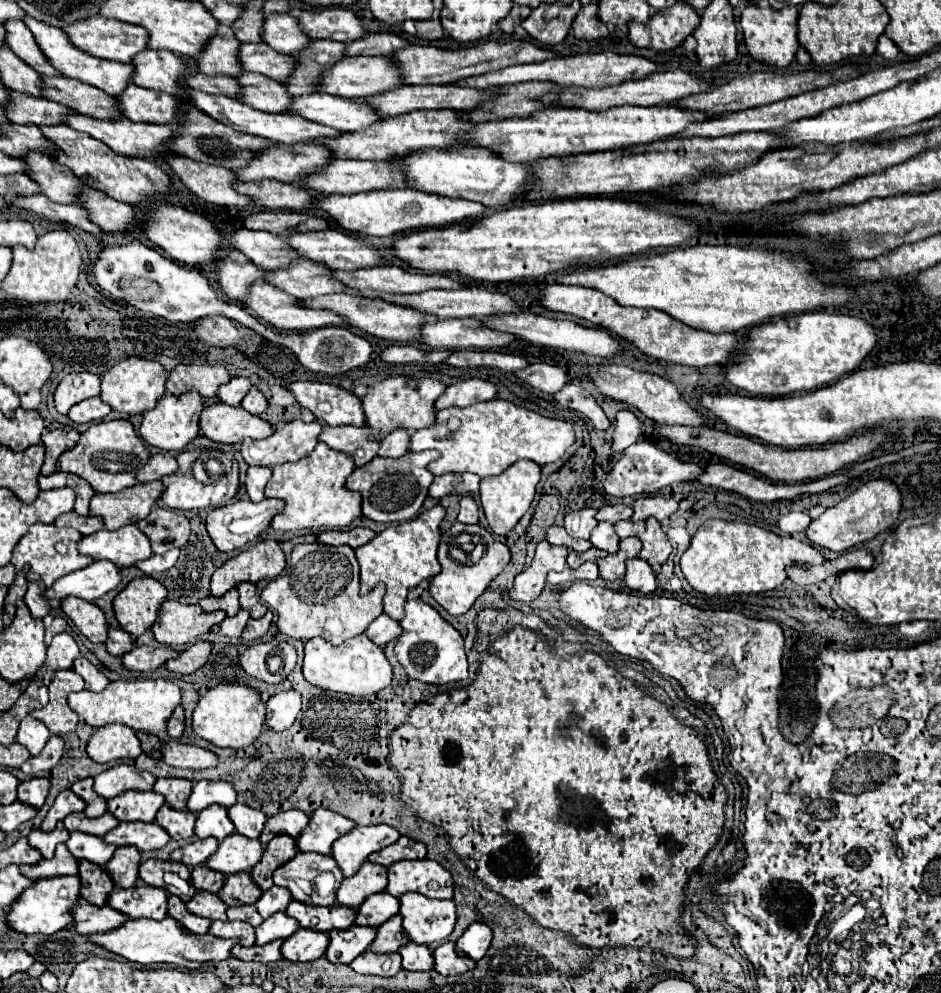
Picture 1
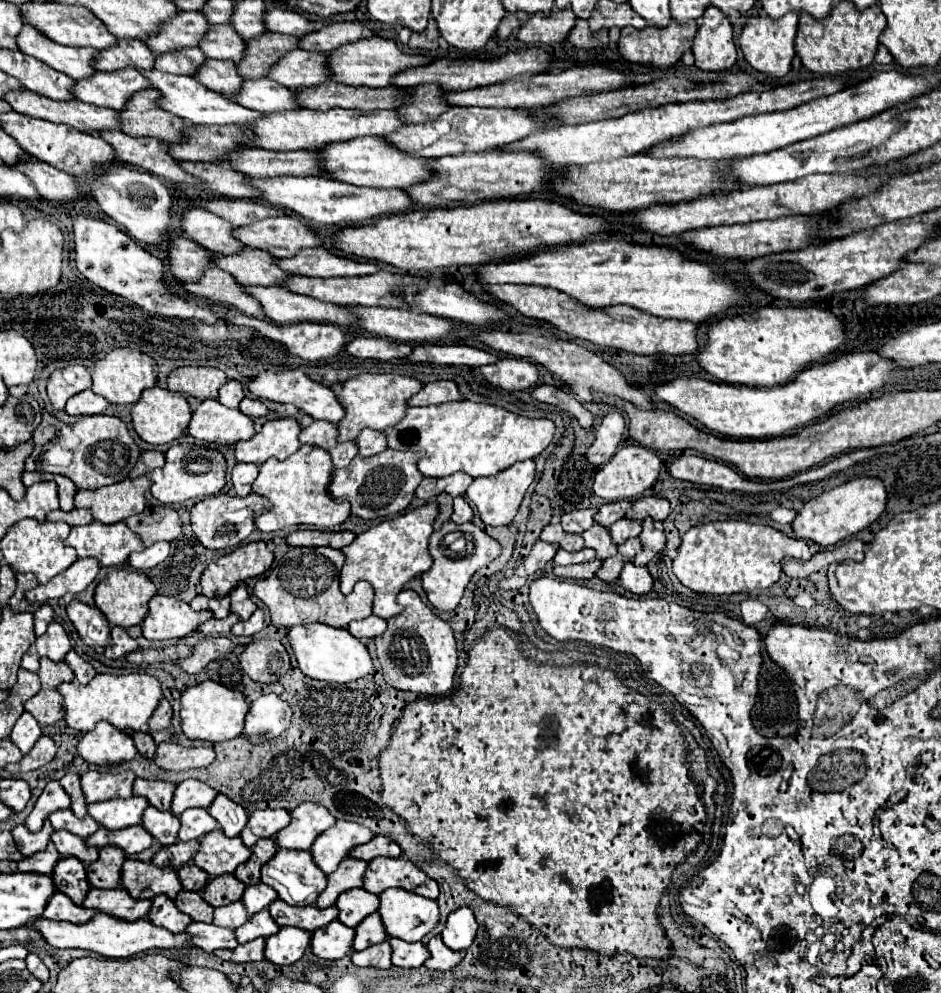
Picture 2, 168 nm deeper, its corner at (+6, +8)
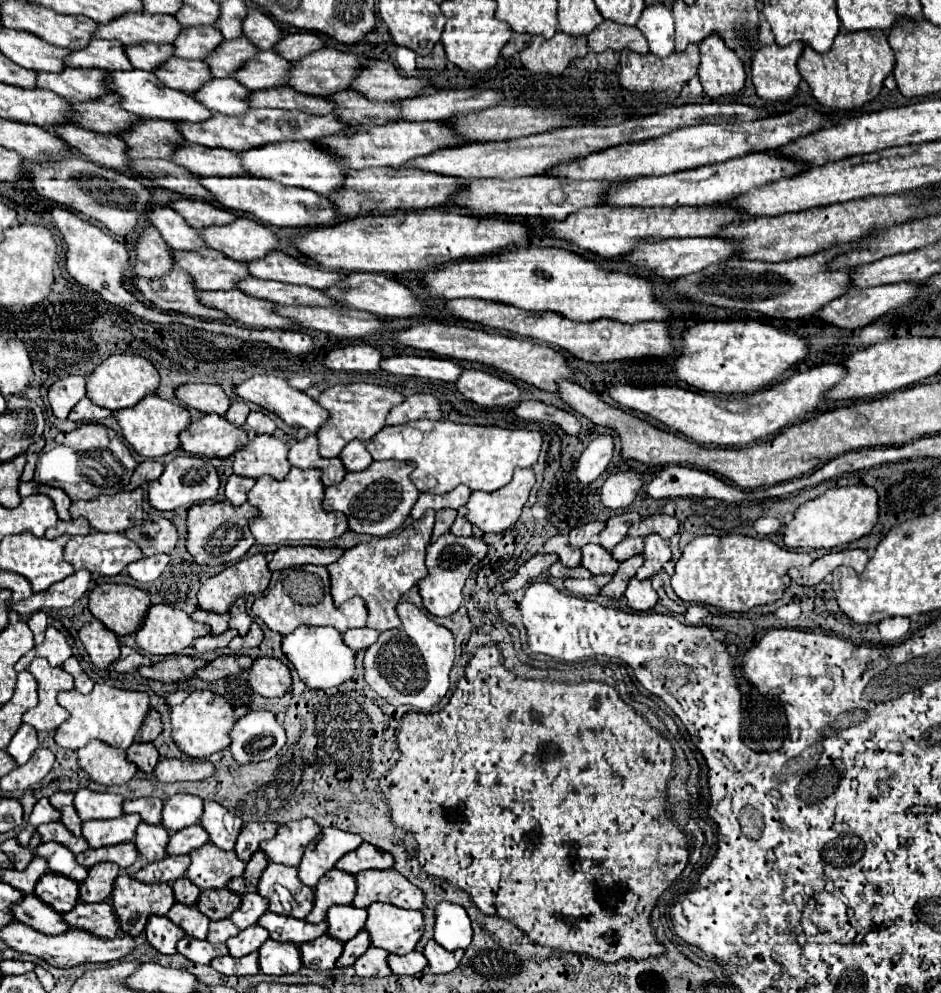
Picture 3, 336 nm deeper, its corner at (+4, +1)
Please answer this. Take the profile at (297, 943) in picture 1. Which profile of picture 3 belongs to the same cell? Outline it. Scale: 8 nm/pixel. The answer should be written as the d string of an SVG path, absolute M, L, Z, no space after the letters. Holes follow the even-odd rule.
M267 940L259 948L259 968L263 974L295 974L301 968L301 954L295 944Z

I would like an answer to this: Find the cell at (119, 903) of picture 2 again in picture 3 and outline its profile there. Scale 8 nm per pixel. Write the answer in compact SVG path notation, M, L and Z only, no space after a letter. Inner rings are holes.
M79 902L71 912L63 916L63 920L67 920L67 924L71 924L75 930L85 930L99 938L115 938L119 932L119 922L109 902Z

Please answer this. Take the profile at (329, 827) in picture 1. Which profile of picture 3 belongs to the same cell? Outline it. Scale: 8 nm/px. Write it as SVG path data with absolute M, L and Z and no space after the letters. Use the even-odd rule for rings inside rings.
M311 818L287 822L277 830L275 838L265 840L259 846L259 850L265 852L265 856L271 862L279 862L279 864L285 864L285 866L297 866L303 858L305 846L319 832L321 832L321 828Z

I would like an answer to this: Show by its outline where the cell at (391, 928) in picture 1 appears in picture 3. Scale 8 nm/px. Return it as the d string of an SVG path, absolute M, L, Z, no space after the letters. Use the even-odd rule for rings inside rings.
M363 930L359 932L359 936L351 938L349 942L343 944L343 954L339 956L337 960L337 968L345 968L345 966L351 966L361 954L365 954L365 950L369 948L369 934Z

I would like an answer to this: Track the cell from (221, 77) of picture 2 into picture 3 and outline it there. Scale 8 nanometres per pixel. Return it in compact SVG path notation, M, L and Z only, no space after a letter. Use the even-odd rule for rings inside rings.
M175 58L167 60L163 68L155 68L153 74L173 90L181 92L195 92L203 82L211 78L211 72L203 60L187 60L187 58Z

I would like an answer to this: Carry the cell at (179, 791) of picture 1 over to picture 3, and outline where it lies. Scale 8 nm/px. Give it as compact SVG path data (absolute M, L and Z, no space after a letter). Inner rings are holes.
M137 798L123 802L125 814L139 814L147 824L161 824L161 808L163 802L159 802L157 798Z

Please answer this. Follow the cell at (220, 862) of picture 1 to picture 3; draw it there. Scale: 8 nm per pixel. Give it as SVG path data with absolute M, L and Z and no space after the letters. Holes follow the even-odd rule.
M211 842L193 850L189 856L191 856L191 866L185 876L199 890L225 888L231 878L241 876L245 870L245 862L241 862L235 852L225 852Z

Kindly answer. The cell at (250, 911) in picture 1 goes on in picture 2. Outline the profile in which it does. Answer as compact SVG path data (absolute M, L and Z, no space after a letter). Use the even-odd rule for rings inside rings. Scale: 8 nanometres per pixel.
M237 901L233 905L223 905L223 907L217 907L215 909L215 919L213 923L219 925L219 927L241 927L245 921L249 919L247 915L247 909L243 905L243 901Z

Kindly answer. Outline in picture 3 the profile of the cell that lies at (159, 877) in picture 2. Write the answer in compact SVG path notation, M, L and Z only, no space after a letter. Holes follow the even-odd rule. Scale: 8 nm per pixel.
M121 874L113 888L119 936L141 936L151 916L165 916L175 904L169 884L143 884Z

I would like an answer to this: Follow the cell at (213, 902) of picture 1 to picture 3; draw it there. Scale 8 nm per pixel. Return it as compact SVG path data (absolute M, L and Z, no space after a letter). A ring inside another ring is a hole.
M175 904L167 918L177 924L179 928L183 928L183 932L187 936L193 936L193 938L199 938L203 940L207 936L207 926L209 926L209 920L205 914L199 914L199 910L195 906L185 906L185 904Z

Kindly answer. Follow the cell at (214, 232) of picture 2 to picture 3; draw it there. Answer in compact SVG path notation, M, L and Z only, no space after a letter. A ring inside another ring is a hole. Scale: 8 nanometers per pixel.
M151 206L147 218L159 230L163 240L175 250L195 250L205 246L199 232L167 206Z

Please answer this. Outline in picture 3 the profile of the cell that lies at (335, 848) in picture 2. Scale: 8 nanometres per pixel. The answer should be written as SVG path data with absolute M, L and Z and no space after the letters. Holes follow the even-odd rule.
M323 828L321 834L317 836L317 840L307 844L307 848L305 848L301 864L297 866L299 880L305 886L315 888L319 878L327 870L331 870L341 856L359 848L361 842L363 840L361 840L359 834L343 832L343 830L337 830L337 828Z

